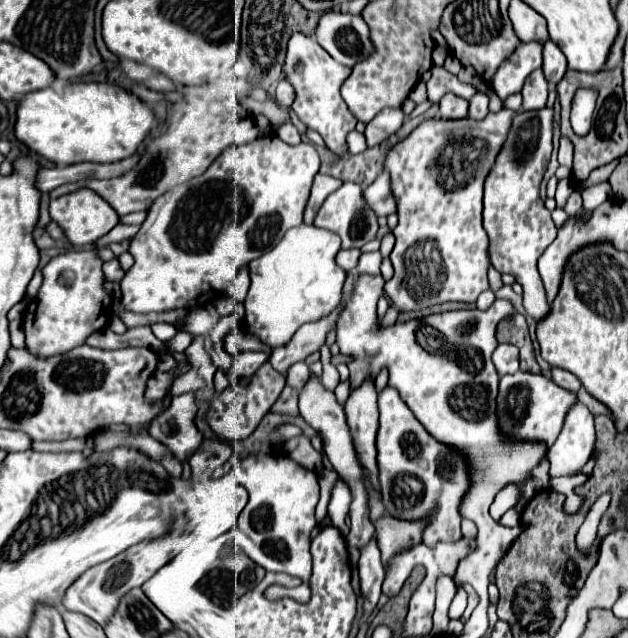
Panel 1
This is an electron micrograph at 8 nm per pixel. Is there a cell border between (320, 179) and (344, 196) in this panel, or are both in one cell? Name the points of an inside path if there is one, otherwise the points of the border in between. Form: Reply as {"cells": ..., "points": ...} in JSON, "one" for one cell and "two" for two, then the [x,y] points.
{"cells":"two","points":[[312,224],[325,199],[333,191],[336,191],[342,185],[342,182]]}

